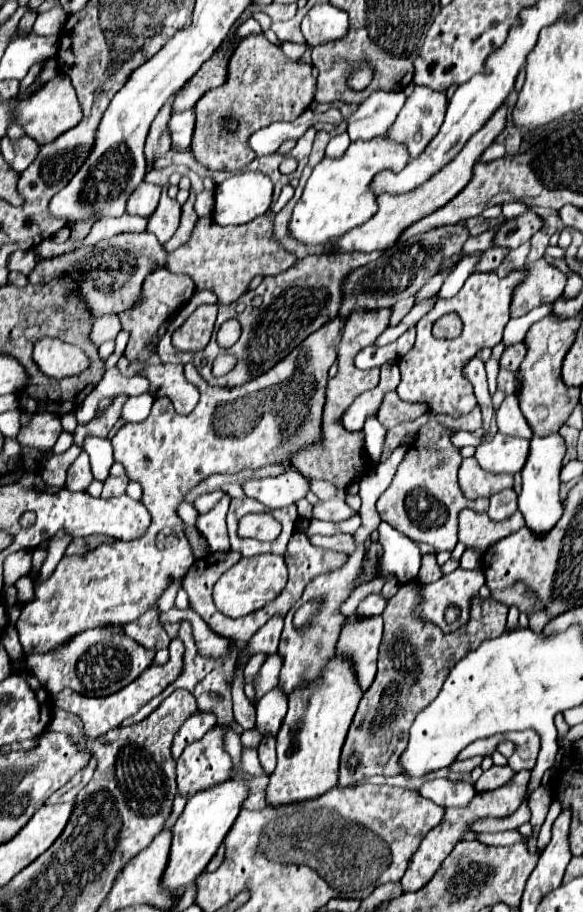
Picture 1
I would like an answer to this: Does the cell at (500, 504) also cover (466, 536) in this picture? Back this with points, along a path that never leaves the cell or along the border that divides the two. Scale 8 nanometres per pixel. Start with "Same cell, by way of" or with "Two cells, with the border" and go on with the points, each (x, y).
Two cells, with the border (487, 513), (491, 521), (503, 522), (508, 520), (510, 516), (513, 516), (515, 513), (517, 513), (517, 511), (519, 511)

